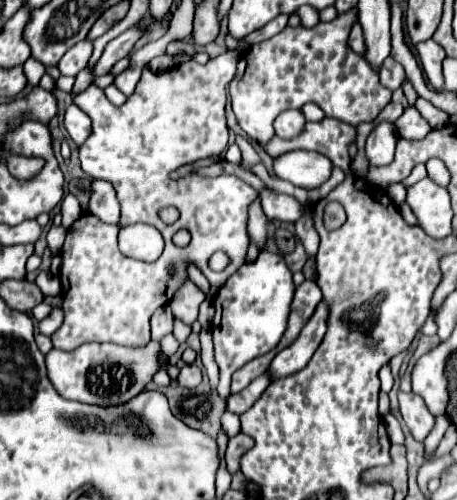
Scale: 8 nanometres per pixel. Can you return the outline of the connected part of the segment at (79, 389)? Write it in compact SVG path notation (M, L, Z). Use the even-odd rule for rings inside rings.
M149 341L145 347L131 349L113 343L83 343L73 351L51 349L47 359L47 375L57 393L65 399L93 403L93 405L121 405L141 393L145 385L159 371L159 361L165 357L159 351L157 341Z

